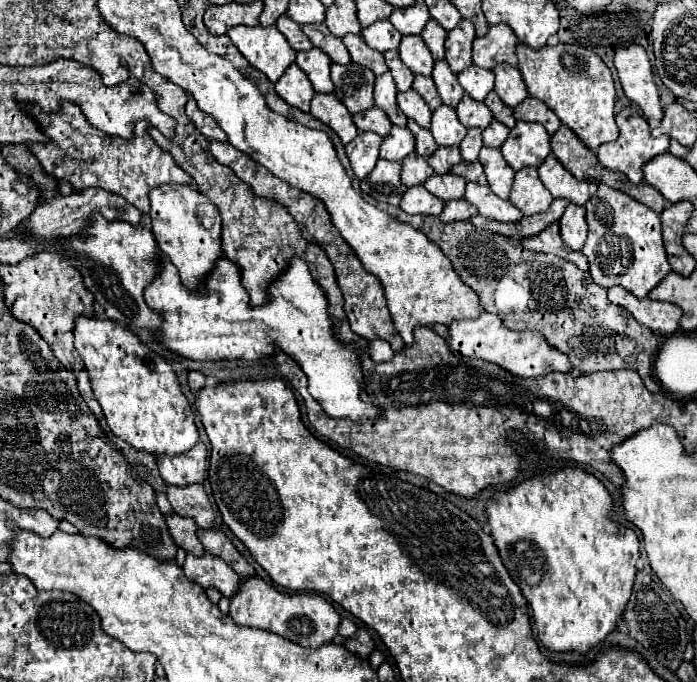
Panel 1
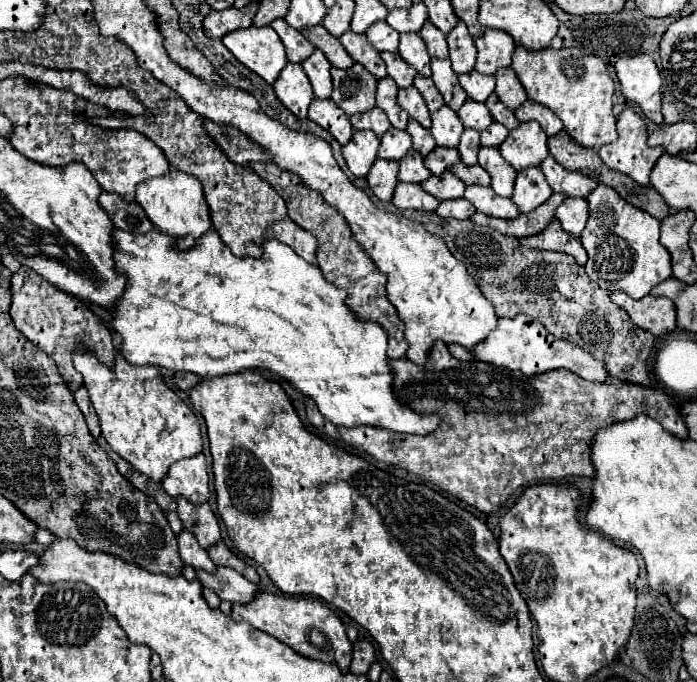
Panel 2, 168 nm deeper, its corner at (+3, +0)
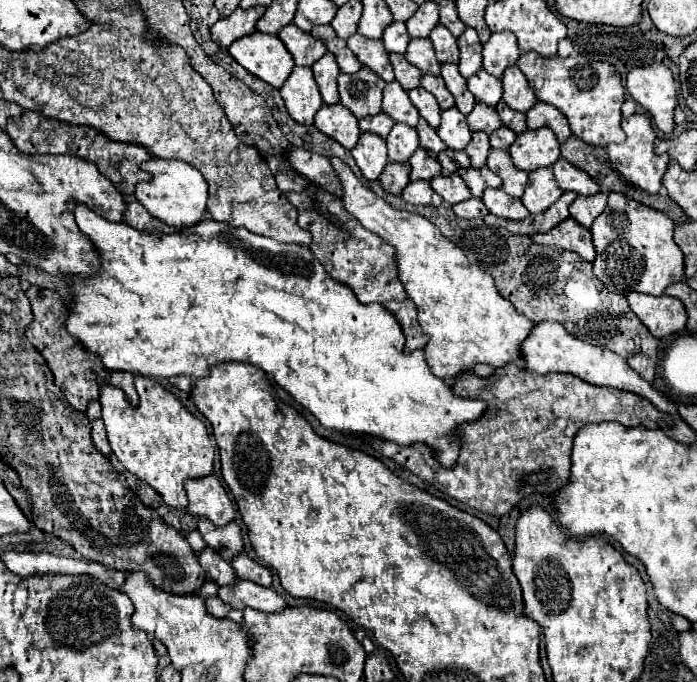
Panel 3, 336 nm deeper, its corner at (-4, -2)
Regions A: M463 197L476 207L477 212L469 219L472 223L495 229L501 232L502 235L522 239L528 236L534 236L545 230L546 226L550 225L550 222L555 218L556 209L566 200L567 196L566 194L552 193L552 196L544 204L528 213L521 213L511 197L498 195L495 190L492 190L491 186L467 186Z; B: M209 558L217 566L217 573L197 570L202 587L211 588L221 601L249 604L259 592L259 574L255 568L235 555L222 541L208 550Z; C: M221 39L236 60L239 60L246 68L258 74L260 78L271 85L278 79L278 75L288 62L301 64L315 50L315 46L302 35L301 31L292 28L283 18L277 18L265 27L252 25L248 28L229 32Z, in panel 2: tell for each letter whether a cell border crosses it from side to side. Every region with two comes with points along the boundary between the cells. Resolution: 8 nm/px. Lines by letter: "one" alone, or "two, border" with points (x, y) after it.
A: two, border (477, 211), (505, 219), (515, 217), (521, 213)
B: two, border (217, 567), (219, 565), (229, 566), (257, 584)
C: two, border (268, 25), (277, 34), (284, 48), (286, 58), (289, 61)

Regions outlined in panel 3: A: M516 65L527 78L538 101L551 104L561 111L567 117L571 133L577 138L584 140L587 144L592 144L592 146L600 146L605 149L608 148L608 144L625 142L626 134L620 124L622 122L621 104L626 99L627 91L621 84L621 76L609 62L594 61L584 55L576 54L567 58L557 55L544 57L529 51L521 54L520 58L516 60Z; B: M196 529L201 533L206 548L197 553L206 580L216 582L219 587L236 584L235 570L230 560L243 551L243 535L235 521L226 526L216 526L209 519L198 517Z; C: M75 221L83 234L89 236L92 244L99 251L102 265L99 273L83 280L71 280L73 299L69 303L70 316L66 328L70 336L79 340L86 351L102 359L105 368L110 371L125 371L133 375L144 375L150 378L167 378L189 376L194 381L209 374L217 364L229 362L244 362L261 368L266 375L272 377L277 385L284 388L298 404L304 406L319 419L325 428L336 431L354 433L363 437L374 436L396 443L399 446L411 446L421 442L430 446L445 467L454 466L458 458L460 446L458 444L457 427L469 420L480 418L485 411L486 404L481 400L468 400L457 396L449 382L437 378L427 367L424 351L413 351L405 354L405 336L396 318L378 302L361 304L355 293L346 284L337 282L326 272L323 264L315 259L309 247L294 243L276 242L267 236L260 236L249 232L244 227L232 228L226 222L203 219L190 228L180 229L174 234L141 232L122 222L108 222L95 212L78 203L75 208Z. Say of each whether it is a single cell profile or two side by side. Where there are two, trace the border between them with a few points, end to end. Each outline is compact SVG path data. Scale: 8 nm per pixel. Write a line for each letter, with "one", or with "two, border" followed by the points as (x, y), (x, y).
A: one
B: two, border (206, 547), (210, 547), (220, 557), (229, 562)
C: one

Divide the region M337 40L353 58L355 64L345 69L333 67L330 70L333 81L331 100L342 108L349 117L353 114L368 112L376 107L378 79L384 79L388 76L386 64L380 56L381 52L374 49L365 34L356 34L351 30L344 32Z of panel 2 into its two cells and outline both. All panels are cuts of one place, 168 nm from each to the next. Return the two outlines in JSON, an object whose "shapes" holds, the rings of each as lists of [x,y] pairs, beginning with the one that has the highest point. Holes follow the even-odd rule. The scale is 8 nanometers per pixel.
{"shapes":[[[[348,30],[337,40],[344,46],[354,62],[364,66],[376,79],[384,79],[388,76],[386,64],[380,56],[381,52],[374,49],[365,34],[356,34],[356,32]]],[[[355,63],[345,69],[333,67],[330,72],[333,81],[331,100],[347,116],[368,112],[376,107],[378,79],[364,66]]]]}

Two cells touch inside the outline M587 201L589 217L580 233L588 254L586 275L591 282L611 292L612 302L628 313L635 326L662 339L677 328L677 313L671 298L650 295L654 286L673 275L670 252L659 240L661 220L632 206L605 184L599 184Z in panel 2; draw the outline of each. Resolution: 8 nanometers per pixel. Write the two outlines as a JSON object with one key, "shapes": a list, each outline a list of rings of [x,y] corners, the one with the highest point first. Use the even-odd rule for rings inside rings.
{"shapes":[[[[599,184],[587,196],[589,217],[580,241],[588,254],[584,268],[591,282],[608,291],[621,290],[638,300],[650,295],[657,284],[673,275],[670,252],[659,238],[661,220],[632,206],[616,190]]],[[[621,290],[612,292],[610,298],[628,313],[635,326],[652,333],[657,339],[677,328],[676,305],[671,298],[647,295],[636,300]]]]}

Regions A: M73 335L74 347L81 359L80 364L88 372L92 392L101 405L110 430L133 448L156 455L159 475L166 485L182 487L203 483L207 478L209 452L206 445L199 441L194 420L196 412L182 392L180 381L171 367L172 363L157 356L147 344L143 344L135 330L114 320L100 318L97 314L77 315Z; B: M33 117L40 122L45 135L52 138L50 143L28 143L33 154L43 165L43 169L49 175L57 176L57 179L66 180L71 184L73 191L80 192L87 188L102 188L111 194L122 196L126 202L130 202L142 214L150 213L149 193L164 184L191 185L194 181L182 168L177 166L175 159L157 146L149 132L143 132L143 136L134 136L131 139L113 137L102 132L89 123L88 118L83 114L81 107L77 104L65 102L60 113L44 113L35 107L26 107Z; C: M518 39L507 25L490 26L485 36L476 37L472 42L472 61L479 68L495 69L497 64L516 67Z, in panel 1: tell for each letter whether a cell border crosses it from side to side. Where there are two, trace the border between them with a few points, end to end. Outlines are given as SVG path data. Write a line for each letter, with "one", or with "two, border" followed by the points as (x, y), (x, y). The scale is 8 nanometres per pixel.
A: two, border (198, 441), (181, 453), (173, 455), (160, 453), (157, 456)
B: one
C: one

